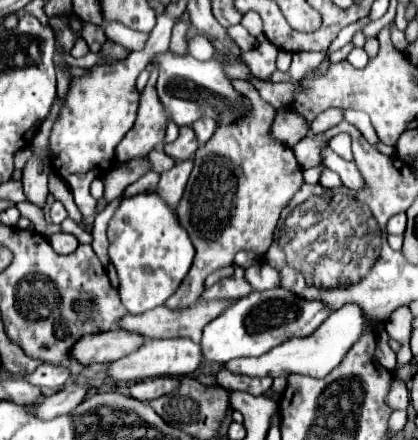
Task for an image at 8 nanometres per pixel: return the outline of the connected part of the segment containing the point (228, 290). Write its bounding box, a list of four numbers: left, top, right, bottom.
[202,266,252,300]

